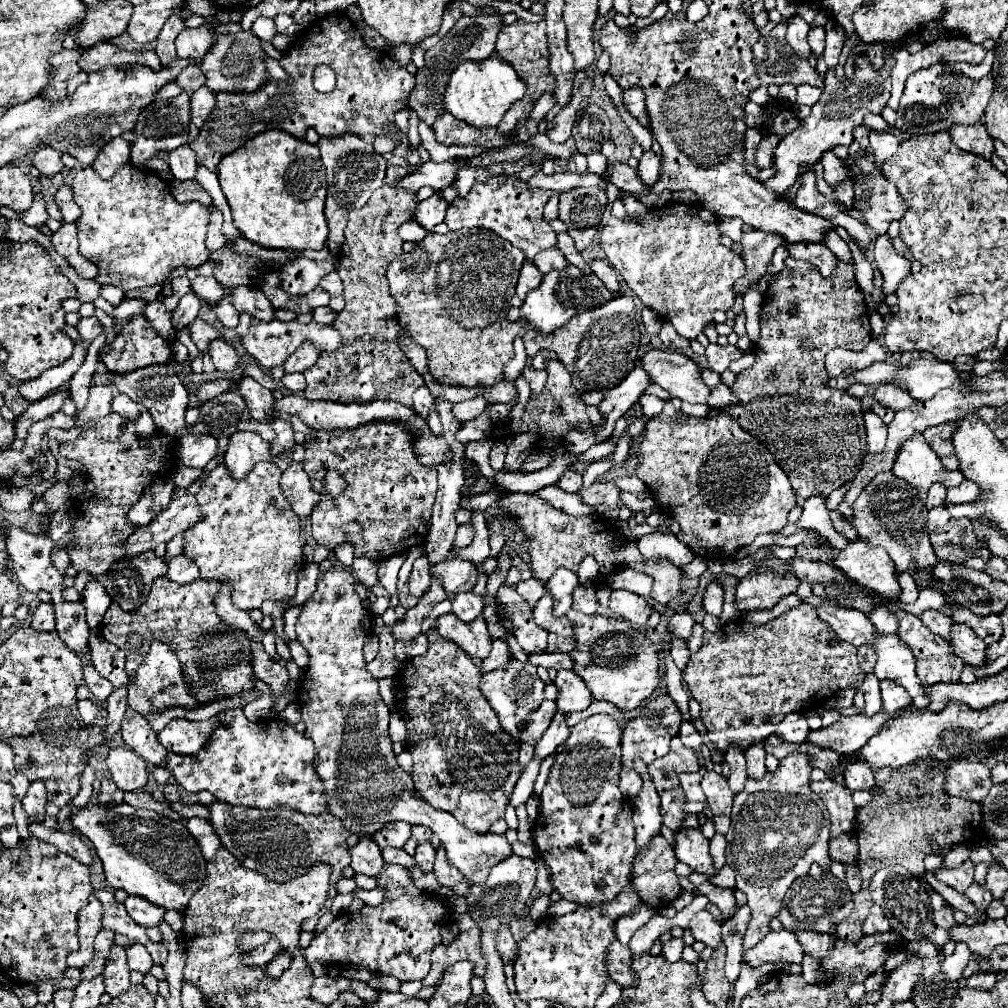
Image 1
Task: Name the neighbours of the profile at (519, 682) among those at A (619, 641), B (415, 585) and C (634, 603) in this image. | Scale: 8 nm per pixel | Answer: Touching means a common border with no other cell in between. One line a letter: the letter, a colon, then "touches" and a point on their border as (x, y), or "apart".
A: apart
B: apart
C: apart

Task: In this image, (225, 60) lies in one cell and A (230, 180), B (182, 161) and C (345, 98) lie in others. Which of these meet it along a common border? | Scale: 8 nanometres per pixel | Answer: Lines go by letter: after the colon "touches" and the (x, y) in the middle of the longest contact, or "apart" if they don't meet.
A: apart
B: apart
C: touches (244, 93)

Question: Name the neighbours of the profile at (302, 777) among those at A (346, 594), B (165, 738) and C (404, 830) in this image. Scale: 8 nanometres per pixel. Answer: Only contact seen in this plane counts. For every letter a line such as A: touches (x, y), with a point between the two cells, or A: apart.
A: touches (315, 769)
B: touches (197, 751)
C: apart

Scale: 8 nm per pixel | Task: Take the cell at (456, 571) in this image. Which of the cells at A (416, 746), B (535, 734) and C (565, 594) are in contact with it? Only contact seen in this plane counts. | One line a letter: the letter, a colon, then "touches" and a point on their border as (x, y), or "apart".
A: apart
B: apart
C: apart

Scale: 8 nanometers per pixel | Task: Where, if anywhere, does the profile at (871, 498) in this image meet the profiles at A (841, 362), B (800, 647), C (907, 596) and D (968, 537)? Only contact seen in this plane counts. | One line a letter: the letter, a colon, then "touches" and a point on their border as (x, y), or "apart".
A: apart
B: apart
C: touches (911, 576)
D: touches (928, 536)

